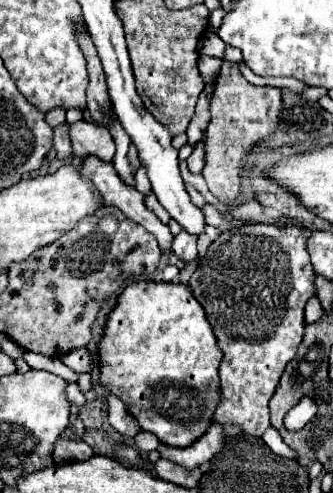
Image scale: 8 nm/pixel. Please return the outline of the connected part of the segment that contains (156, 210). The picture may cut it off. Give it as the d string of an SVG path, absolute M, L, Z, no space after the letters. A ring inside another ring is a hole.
M148 193L146 197L144 197L144 203L146 203L146 207L164 223L164 225L168 225L168 221L170 221L170 217L168 217L168 211L156 201L156 195L154 193Z

